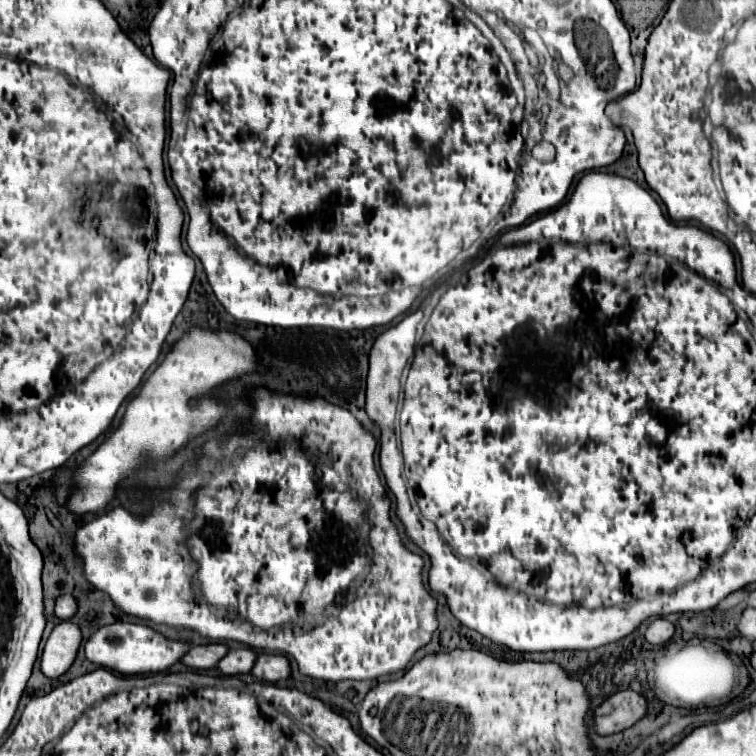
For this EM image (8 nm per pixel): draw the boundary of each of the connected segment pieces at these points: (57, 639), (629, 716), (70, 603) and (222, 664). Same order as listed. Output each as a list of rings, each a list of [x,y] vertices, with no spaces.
[[[72,622],[58,624],[46,640],[46,646],[40,658],[42,672],[48,678],[62,676],[76,660],[80,644],[82,644],[82,632],[76,624]]]
[[[622,690],[594,710],[594,730],[602,736],[622,732],[638,724],[648,712],[648,700],[640,692]]]
[[[58,596],[56,600],[56,616],[62,620],[68,620],[76,614],[78,610],[78,602],[74,596]]]
[[[238,648],[238,650],[230,650],[224,660],[218,662],[218,670],[222,670],[222,674],[234,676],[234,674],[248,674],[256,662],[258,654],[250,648]]]

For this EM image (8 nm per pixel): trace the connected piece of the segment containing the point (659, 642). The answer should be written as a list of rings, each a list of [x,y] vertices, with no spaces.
[[[664,618],[650,622],[650,626],[646,630],[646,640],[654,646],[664,646],[672,636],[674,636],[674,624]]]

